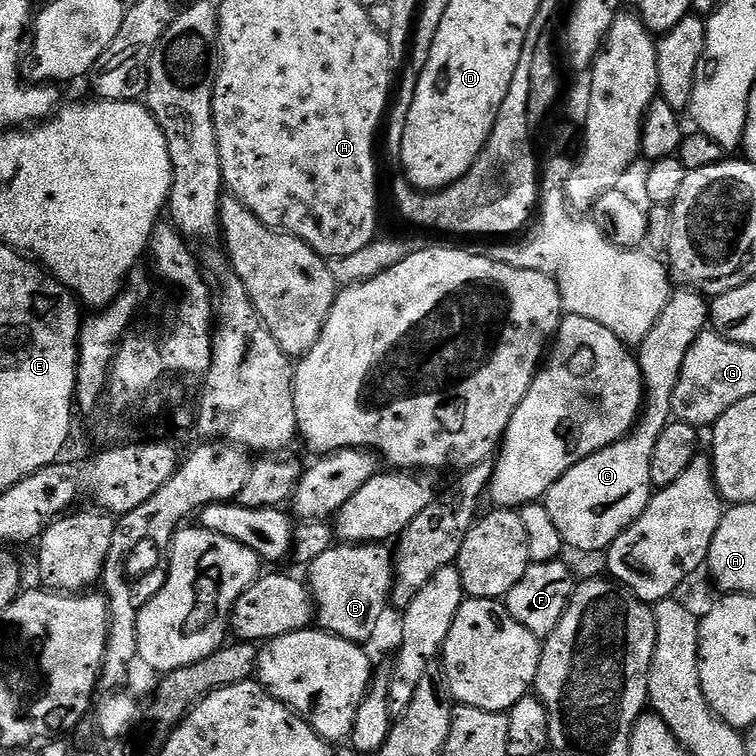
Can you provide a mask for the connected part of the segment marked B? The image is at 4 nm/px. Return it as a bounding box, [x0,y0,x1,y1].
[306,543,394,645]

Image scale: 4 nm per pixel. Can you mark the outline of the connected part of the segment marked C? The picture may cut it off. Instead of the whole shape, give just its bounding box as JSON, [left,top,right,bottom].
[542,290,710,553]

